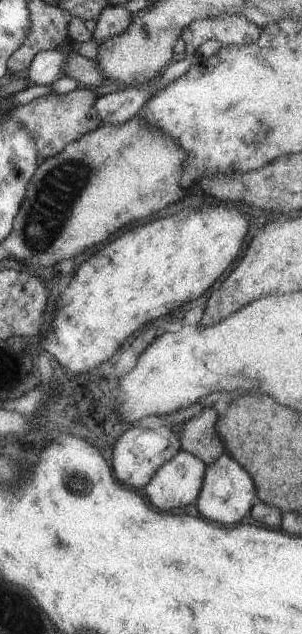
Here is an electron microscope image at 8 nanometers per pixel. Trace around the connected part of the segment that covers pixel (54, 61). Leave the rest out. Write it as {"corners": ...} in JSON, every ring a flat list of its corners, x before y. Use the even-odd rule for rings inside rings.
{"corners":[[42,50,35,54,30,60,25,75,31,85,49,86,63,77,61,74,61,66,65,64,67,56,73,52,68,50]]}

